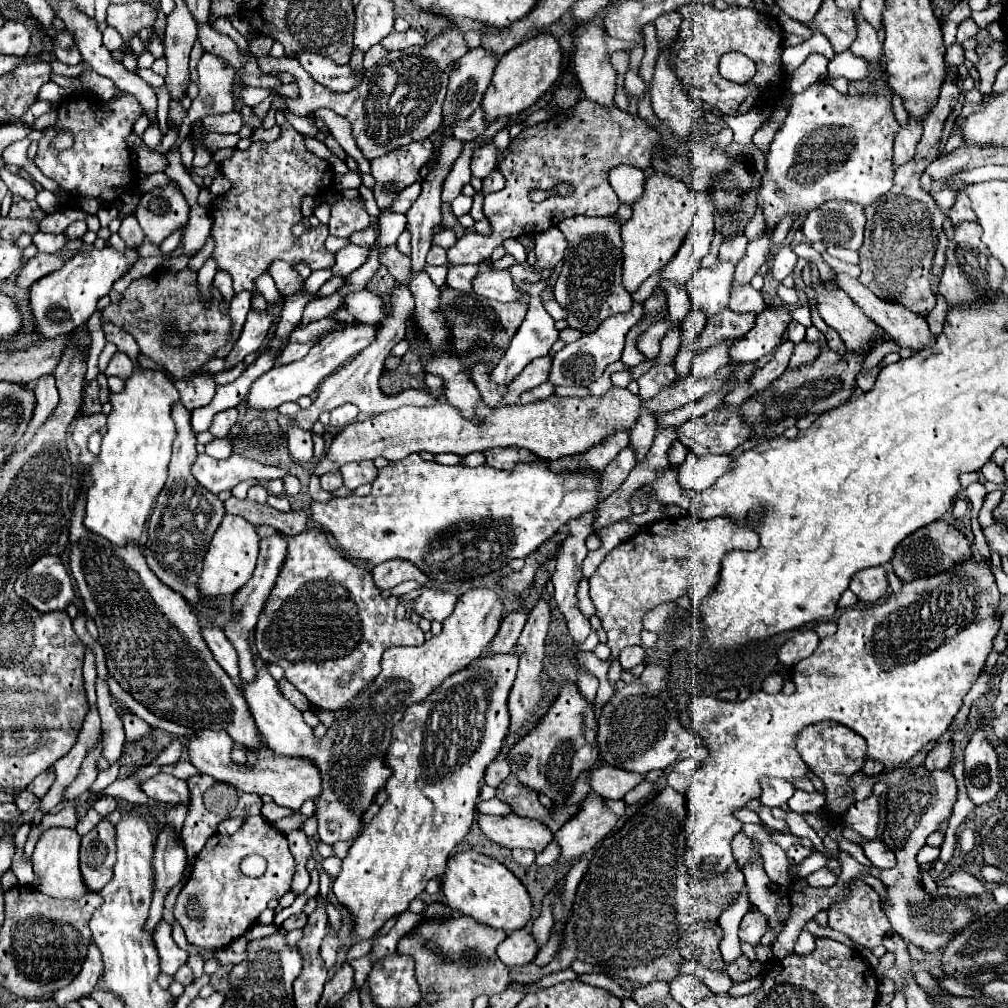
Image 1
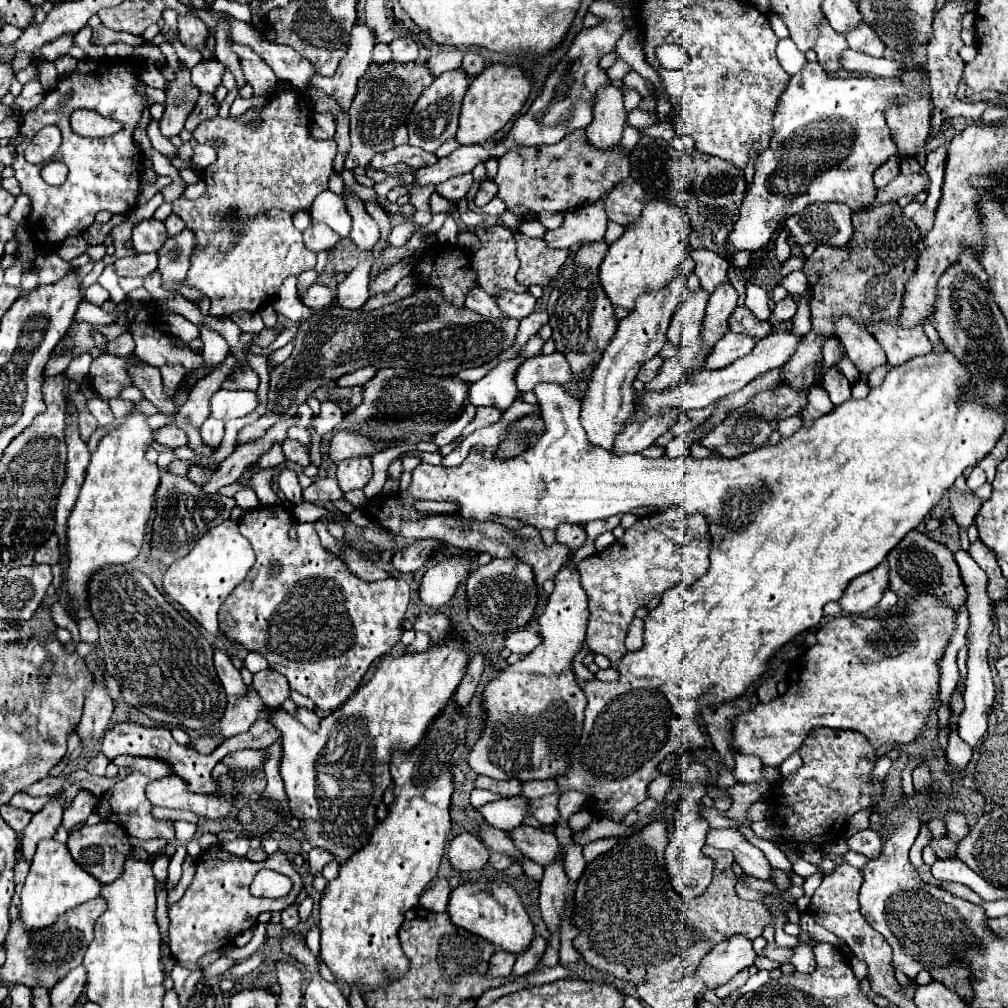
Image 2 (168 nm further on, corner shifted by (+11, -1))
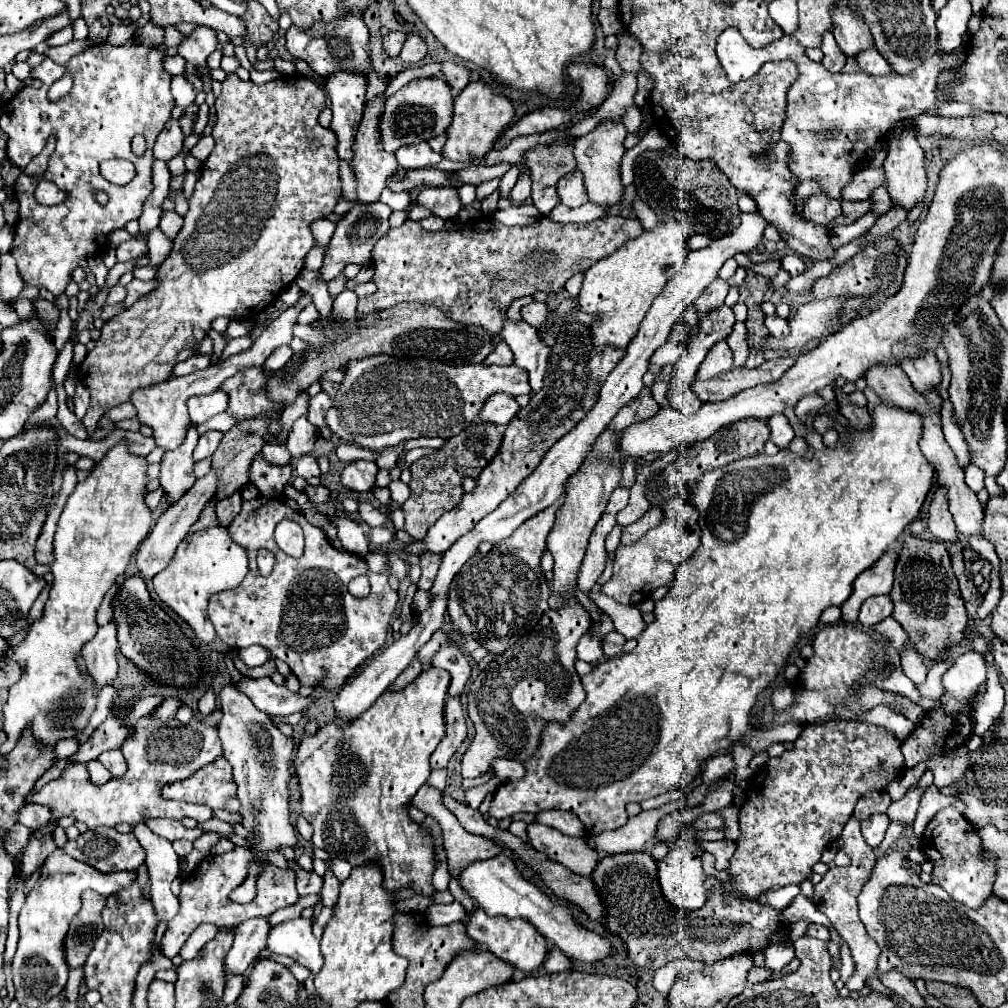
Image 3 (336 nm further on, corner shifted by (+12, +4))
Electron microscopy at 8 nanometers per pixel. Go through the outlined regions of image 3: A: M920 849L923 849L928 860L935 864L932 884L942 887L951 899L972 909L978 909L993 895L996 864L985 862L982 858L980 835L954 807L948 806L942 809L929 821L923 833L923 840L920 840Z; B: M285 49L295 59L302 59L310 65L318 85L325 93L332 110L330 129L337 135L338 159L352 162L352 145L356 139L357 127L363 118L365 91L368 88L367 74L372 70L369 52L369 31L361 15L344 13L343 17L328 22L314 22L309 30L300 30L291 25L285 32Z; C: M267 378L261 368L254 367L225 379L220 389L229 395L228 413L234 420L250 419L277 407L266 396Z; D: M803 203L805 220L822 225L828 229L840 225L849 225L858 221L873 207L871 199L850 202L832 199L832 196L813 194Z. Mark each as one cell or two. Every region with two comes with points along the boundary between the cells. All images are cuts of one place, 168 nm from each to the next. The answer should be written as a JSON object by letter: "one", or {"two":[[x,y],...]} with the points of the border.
{"A":"one","B":{"two":[[366,74],[362,70],[354,68],[337,70],[317,77]]},"C":"one","D":{"two":[[840,200],[841,211],[828,225],[829,228]]}}

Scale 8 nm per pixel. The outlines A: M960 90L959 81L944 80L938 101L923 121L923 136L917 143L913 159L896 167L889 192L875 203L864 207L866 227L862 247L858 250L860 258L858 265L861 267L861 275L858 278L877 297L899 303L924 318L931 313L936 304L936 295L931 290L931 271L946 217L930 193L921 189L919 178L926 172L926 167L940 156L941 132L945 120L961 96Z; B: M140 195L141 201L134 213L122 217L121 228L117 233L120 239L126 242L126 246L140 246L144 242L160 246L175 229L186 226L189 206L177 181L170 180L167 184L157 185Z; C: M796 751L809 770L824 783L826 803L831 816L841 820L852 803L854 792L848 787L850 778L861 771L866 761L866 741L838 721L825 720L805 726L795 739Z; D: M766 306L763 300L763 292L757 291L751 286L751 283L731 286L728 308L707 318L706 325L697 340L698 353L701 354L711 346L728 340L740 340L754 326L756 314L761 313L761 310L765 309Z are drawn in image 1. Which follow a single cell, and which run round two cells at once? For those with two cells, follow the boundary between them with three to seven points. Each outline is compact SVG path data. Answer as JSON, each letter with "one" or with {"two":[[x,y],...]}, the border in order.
{"A":"one","B":{"two":[[133,213],[144,234],[145,241]]},"C":"one","D":{"two":[[727,309],[737,312],[753,312],[755,314]]}}

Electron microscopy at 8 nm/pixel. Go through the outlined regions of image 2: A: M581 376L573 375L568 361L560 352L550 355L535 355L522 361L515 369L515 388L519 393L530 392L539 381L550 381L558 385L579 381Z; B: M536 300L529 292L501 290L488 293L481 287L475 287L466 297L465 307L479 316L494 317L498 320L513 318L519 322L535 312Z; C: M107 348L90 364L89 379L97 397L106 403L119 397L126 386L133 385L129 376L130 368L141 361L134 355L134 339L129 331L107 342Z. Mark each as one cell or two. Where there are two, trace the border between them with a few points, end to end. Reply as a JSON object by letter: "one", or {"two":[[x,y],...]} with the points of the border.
{"A":"one","B":{"two":[[493,293],[496,302],[509,317]]},"C":{"two":[[104,351],[122,356],[133,355]]}}

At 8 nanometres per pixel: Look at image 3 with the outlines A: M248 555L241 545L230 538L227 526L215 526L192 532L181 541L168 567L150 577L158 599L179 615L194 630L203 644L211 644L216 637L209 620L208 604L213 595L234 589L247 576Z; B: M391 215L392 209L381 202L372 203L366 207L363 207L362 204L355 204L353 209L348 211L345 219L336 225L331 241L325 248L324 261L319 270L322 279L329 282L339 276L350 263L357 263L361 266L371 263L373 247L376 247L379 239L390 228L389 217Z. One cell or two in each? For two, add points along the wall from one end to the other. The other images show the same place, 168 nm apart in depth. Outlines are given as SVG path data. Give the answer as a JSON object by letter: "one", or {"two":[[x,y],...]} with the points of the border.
{"A":"one","B":"one"}

